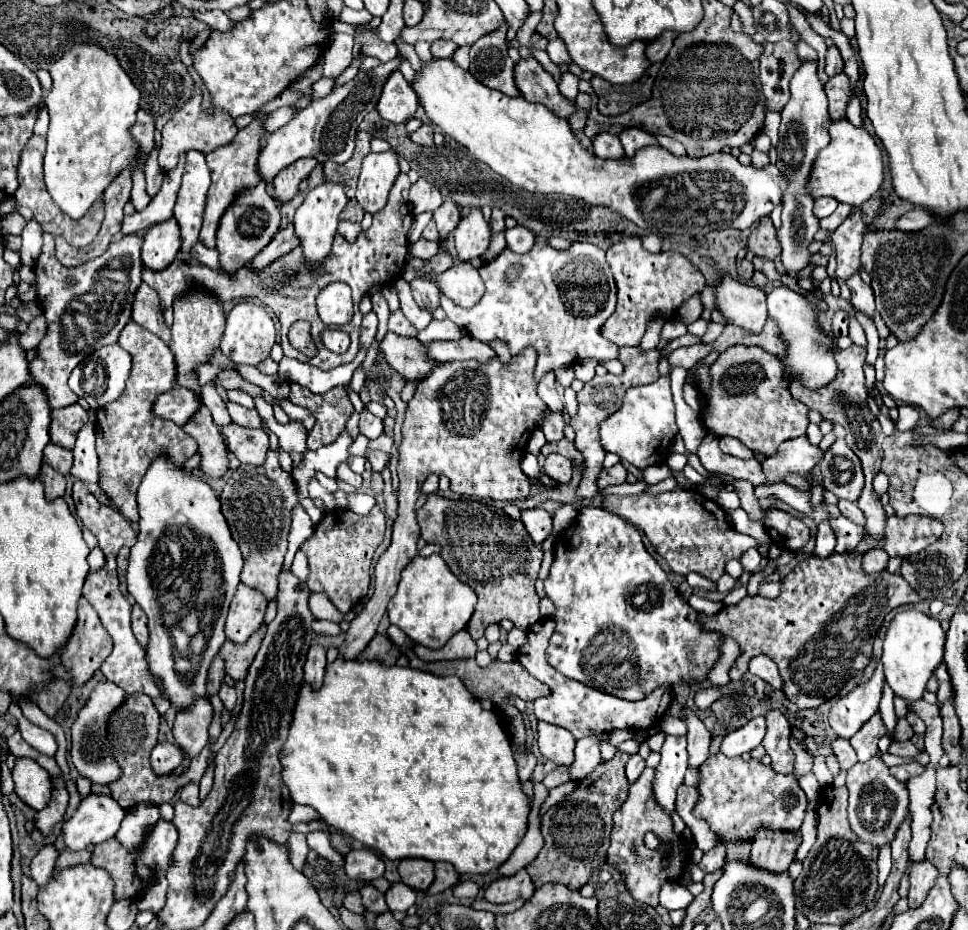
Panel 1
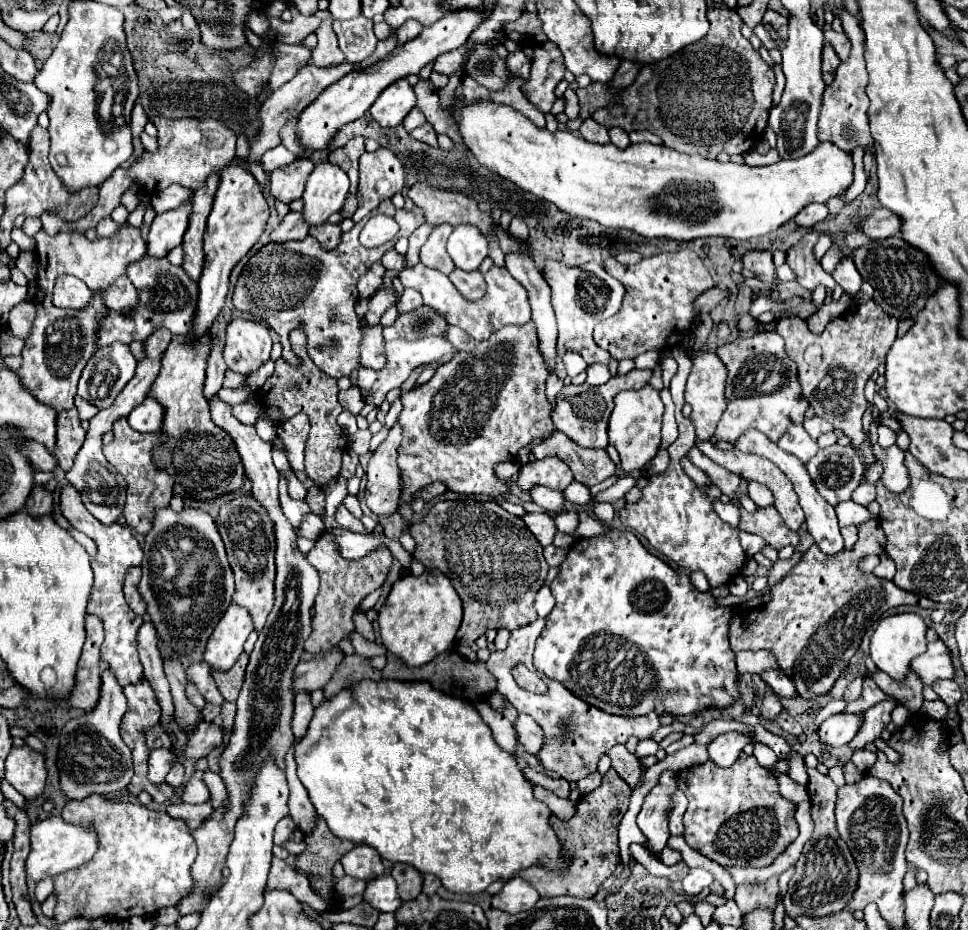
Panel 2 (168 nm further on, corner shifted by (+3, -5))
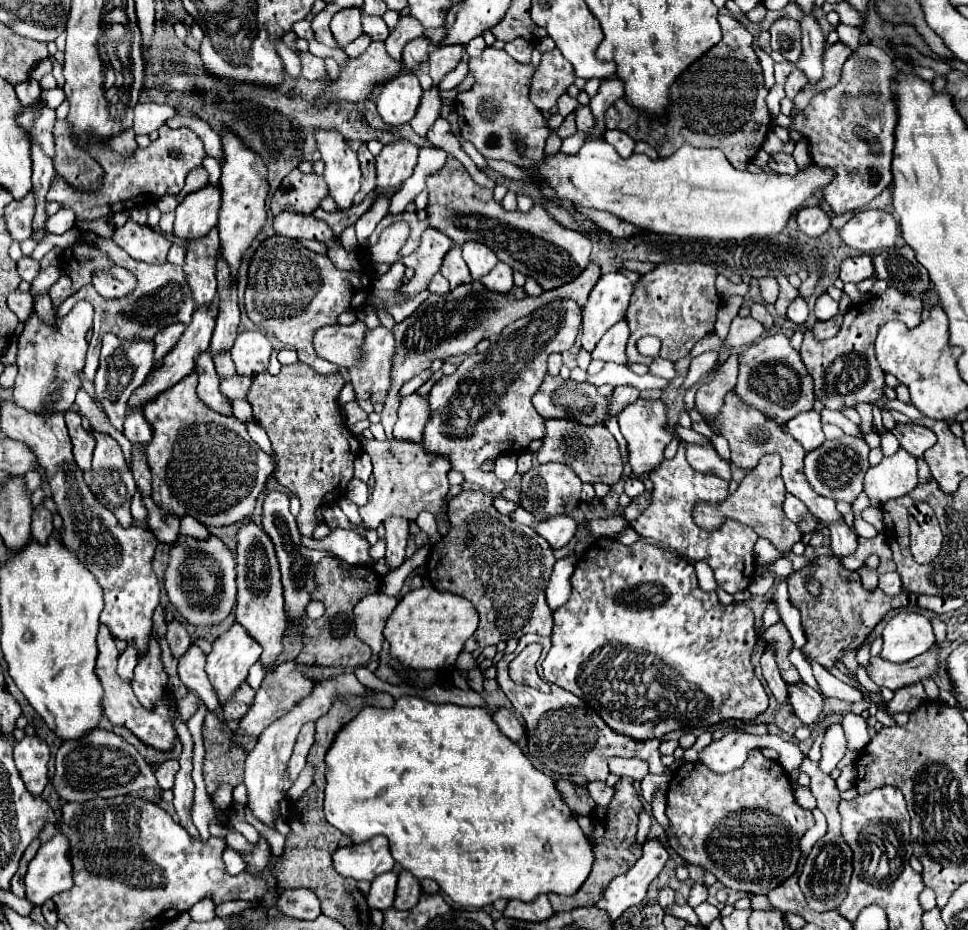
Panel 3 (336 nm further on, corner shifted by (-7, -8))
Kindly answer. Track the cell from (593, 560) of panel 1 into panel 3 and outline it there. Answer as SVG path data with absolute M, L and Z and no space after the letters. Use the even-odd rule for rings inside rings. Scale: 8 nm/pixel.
M600 537L594 543L588 545L588 549L584 551L582 559L576 563L576 569L570 577L572 583L572 595L568 599L566 605L558 607L554 611L554 629L552 629L552 647L546 655L546 659L542 661L542 669L544 669L544 677L550 683L560 685L562 689L574 693L576 697L584 699L586 705L590 705L616 733L628 735L632 739L644 741L644 739L652 739L652 737L662 737L670 731L676 729L690 729L690 727L708 727L726 719L740 719L740 721L750 721L756 715L760 715L762 711L766 711L768 707L768 695L762 687L762 683L756 679L752 663L750 663L750 655L752 649L756 645L756 631L754 631L754 615L746 605L722 605L716 597L716 593L706 593L698 587L698 579L696 579L696 571L694 565L682 557L678 557L676 553L664 551L660 547L654 547L646 541L636 541L634 545L626 547L622 543L618 543L612 537Z

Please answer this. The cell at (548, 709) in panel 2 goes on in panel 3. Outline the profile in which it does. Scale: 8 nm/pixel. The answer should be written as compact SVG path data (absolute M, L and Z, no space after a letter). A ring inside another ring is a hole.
M524 635L518 641L518 647L514 653L504 655L498 663L496 663L496 681L500 685L500 689L506 693L506 697L510 699L510 703L514 705L514 709L524 717L526 729L528 729L528 753L532 763L538 769L548 767L552 773L558 775L582 775L586 777L586 781L606 781L608 777L608 757L612 755L620 755L620 757L638 757L644 759L650 765L650 773L662 773L662 775L670 775L668 767L664 767L660 763L660 739L650 739L650 741L634 741L632 737L622 737L620 733L614 733L614 729L610 729L602 717L598 717L598 713L594 713L594 709L590 709L582 699L578 699L576 695L570 695L566 689L556 687L556 684L548 682L550 685L550 693L540 693L532 687L524 687L514 683L508 677L508 663L516 657L516 653L520 653L526 645L530 643L538 643L542 645L542 653L537 662L537 670L542 672L542 661L551 647L550 637L540 637L540 635Z

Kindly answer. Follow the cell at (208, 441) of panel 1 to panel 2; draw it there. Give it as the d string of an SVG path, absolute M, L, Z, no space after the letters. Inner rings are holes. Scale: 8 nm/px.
M206 340L196 346L188 342L172 342L172 346L164 352L160 374L148 392L148 396L164 408L160 432L166 436L166 442L152 450L154 466L166 470L174 478L172 494L184 498L186 502L214 500L222 494L240 490L244 484L244 466L240 454L236 452L234 440L228 432L216 426L208 414L208 404L202 394L206 358Z

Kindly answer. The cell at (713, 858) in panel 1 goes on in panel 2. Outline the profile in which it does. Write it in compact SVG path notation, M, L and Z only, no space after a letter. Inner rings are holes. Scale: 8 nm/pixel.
M692 868L690 874L682 880L682 888L686 894L700 894L704 888L708 888L710 884L714 882L712 874L706 872L706 870L700 870L700 868Z

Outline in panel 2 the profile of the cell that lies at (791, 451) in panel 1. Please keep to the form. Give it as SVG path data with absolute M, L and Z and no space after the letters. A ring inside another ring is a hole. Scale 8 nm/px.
M792 424L784 436L778 440L778 446L782 450L792 452L794 456L798 456L802 462L808 462L808 458L812 458L812 454L816 454L818 444L816 440L810 438L810 434L804 430L802 424Z

